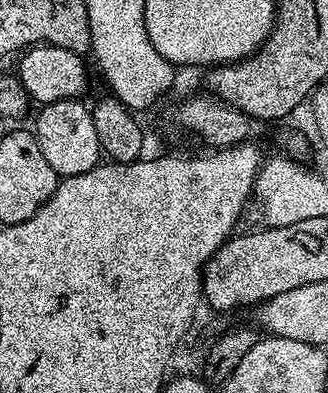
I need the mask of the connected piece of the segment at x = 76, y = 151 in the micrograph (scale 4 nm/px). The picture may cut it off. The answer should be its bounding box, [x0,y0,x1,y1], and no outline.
[34,98,102,179]

